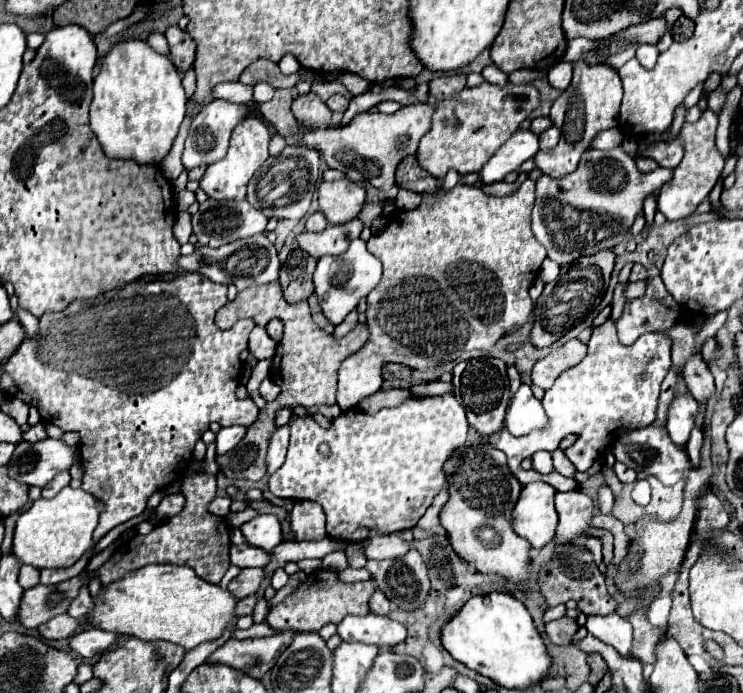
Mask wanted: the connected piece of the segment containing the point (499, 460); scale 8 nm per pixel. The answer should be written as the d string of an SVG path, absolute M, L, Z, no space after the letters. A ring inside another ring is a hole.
M482 443L464 445L446 461L444 469L448 475L450 499L440 511L440 525L448 531L452 549L466 563L474 563L476 571L482 575L502 575L504 579L508 579L510 583L516 583L516 585L526 583L530 579L530 545L528 545L528 541L520 539L512 527L512 511L520 497L522 485L510 473L502 451L498 451L490 445L482 445Z

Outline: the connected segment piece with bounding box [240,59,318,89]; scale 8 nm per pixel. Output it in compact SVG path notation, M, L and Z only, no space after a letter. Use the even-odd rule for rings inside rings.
M258 59L250 67L244 69L244 73L240 75L240 81L246 83L246 85L268 83L274 89L278 89L278 87L294 87L298 83L298 79L302 79L306 75L318 77L318 73L312 73L308 69L300 69L294 75L282 75L280 69L278 69L278 65L274 61L270 61L270 59Z

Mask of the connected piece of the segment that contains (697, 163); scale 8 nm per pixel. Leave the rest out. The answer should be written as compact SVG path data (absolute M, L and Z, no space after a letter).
M706 109L700 121L684 123L680 131L684 141L684 159L674 169L674 177L658 193L658 211L662 211L668 221L678 221L682 217L692 215L716 185L720 171L724 167L724 157L716 151L716 145L714 145L716 127L718 127L718 119L712 109Z

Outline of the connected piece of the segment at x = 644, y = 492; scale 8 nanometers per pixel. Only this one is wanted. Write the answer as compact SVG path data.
M636 481L636 487L632 491L632 499L638 505L646 505L650 501L650 485L648 485L648 481Z

